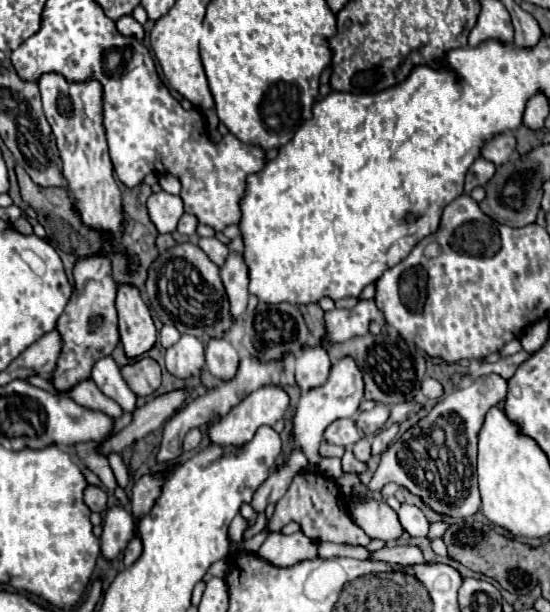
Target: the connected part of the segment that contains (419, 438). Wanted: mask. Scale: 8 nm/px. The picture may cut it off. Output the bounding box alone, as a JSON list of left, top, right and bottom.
[367,374,507,518]

